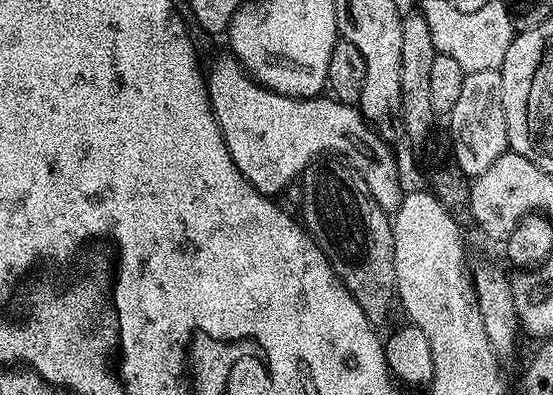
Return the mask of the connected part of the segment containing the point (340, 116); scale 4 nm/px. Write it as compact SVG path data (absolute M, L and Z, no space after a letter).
M229 54L219 57L210 72L208 69L207 87L209 102L213 105L213 115L217 117L217 124L221 127L225 145L235 166L245 175L248 184L262 196L280 197L280 192L293 179L294 183L305 169L314 163L315 158L324 157L326 154L340 154L358 170L369 161L371 153L367 147L367 141L371 133L357 125L357 120L353 117L354 109L350 105L338 104L332 98L280 96L278 92L271 92L265 85L258 84L245 71L241 61Z

